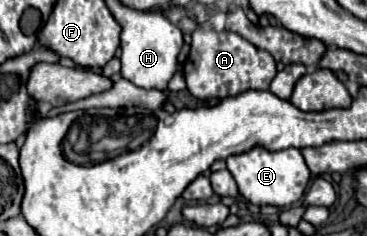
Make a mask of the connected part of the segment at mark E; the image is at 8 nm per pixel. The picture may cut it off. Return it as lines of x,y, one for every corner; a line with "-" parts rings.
253,147
243,155
229,155
227,169
233,175
239,193
247,201
255,205
275,205
281,209
303,199
307,183
311,179
311,171
305,165
301,151
295,147
289,147
287,151
267,151
265,147

